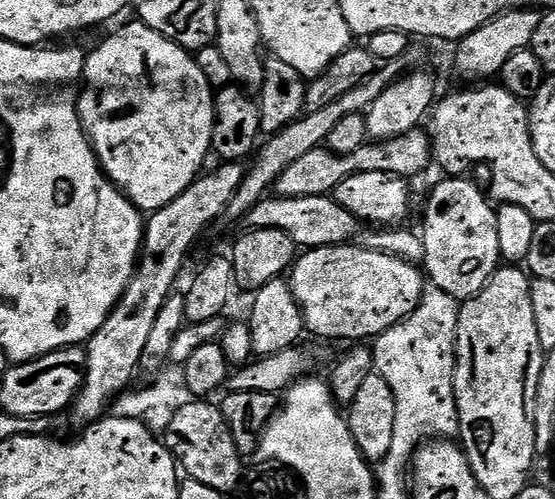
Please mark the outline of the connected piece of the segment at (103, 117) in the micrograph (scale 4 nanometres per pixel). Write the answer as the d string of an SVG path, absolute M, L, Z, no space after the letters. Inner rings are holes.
M134 21L134 23L127 24L126 27L119 28L114 35L107 36L93 52L90 50L86 54L84 83L85 88L79 91L77 112L81 114L81 124L85 126L85 133L89 136L89 142L93 144L93 151L97 154L97 160L101 163L101 170L108 175L109 180L120 191L123 191L125 196L140 211L152 213L163 209L163 205L175 201L175 197L179 197L179 193L183 193L183 189L187 189L198 179L202 174L203 159L213 145L213 126L215 125L213 100L215 98L215 91L214 88L210 87L207 77L203 77L203 69L199 69L196 58L190 52L186 51L184 47L179 46L175 41L163 37L163 33L151 29L147 24Z

